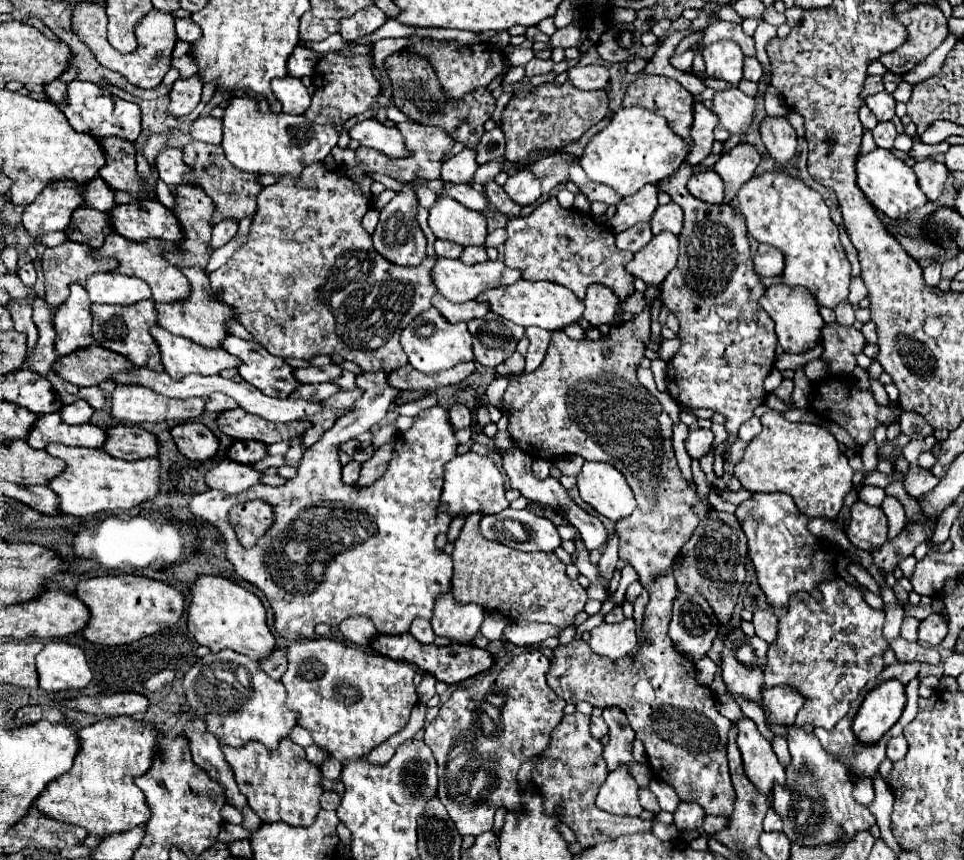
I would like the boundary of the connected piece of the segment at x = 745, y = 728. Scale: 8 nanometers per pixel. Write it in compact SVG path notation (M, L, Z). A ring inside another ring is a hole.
M742 717L736 723L738 723L738 749L740 749L746 777L754 783L758 791L770 795L774 781L784 785L786 781L784 767L774 755L770 741L756 729L756 723L752 719Z

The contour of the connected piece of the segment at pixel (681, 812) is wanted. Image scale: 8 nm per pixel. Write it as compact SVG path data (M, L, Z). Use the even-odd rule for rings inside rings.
M682 801L674 811L674 823L680 831L694 831L702 827L706 811L694 801Z

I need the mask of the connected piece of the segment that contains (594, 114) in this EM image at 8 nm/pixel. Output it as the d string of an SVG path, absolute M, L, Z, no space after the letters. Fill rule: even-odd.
M570 81L566 83L540 83L530 89L522 99L514 97L502 113L500 129L506 137L504 159L516 163L518 167L528 167L528 157L532 151L558 153L562 147L576 143L592 125L604 119L608 113L608 95L604 89L582 91L576 89Z

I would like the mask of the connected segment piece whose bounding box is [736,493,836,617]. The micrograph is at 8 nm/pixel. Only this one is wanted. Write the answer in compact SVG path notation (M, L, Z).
M754 493L752 499L738 505L736 517L740 521L742 531L748 537L748 553L750 553L750 559L752 559L752 565L754 565L754 571L756 571L756 577L758 577L758 585L764 591L766 601L772 607L776 617L782 617L788 611L790 597L800 593L800 591L812 595L816 601L822 599L822 593L818 591L818 583L834 579L834 575L836 575L834 559L828 559L822 541L808 531L810 517L802 515L796 509L790 495L784 495L784 493Z

